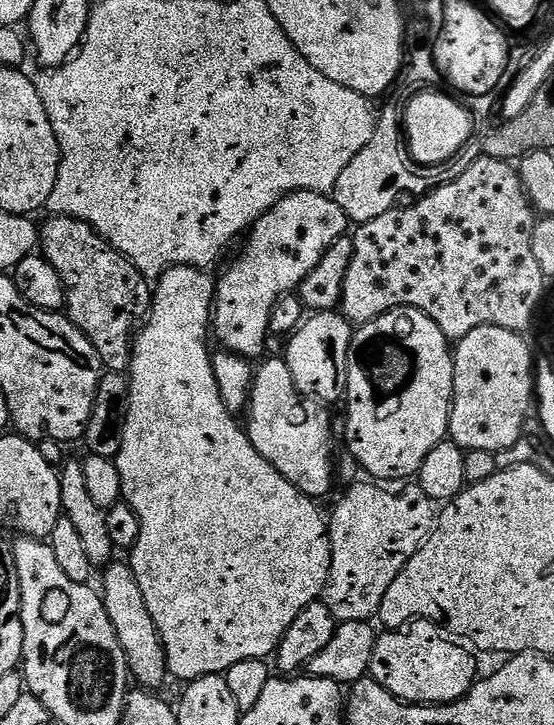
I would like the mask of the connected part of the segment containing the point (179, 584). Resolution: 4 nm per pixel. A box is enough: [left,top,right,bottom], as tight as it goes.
[116,265,332,682]

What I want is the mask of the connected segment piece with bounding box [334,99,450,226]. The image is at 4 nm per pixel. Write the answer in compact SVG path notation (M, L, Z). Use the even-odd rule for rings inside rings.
M389 99L383 105L383 112L379 113L374 138L370 138L370 142L366 142L366 146L354 158L354 162L350 162L350 166L346 166L346 170L342 170L342 178L338 178L336 183L334 199L338 202L338 206L342 206L349 221L356 226L370 222L374 218L382 218L382 214L397 207L399 200L396 199L403 192L427 194L433 188L439 188L450 176L450 166L442 166L442 168L428 170L428 172L408 170L406 156L404 156L404 152L400 152L400 142L398 142L398 136L394 134L396 130L392 130L398 124L398 120L396 120L398 104Z

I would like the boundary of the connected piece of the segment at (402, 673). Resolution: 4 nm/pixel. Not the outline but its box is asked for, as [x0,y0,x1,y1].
[370,618,478,705]

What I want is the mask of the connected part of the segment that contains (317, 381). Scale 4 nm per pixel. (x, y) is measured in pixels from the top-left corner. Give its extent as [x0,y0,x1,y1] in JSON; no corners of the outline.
[286,311,354,406]

